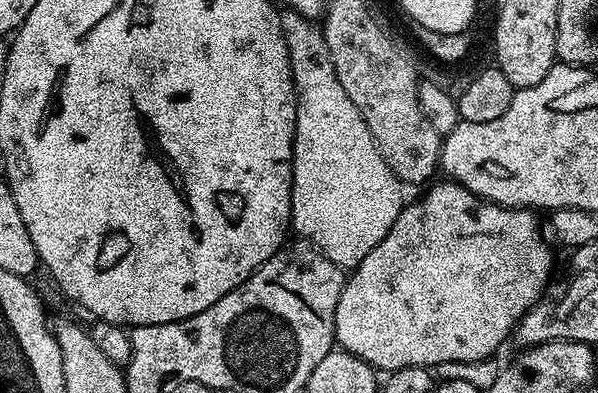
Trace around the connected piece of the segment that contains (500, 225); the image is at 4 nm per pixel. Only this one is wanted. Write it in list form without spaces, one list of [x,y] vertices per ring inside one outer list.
[[[443,182],[447,184],[432,183],[426,189],[420,200],[404,203],[401,214],[397,214],[397,222],[393,222],[393,230],[365,254],[365,258],[346,277],[341,298],[337,302],[337,314],[335,315],[335,338],[338,347],[344,352],[361,358],[365,363],[376,370],[382,370],[390,374],[402,368],[429,368],[443,362],[473,363],[478,360],[485,360],[496,355],[498,348],[508,339],[512,339],[515,327],[519,319],[527,311],[544,299],[547,283],[551,280],[551,267],[555,260],[547,249],[548,241],[545,239],[544,229],[541,227],[541,220],[538,220],[536,213],[529,208],[503,208],[488,200],[483,200],[477,194],[473,194],[465,186],[454,182]]]

